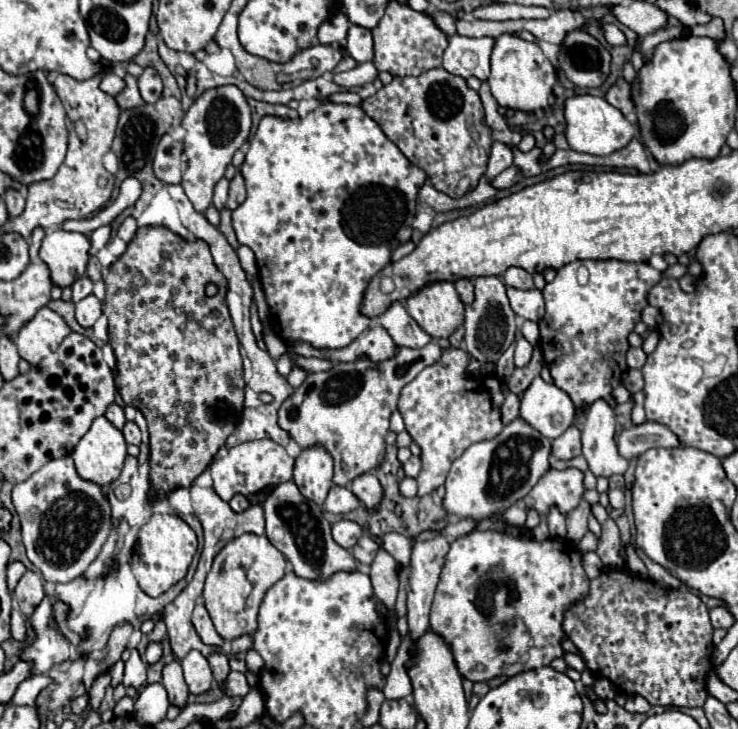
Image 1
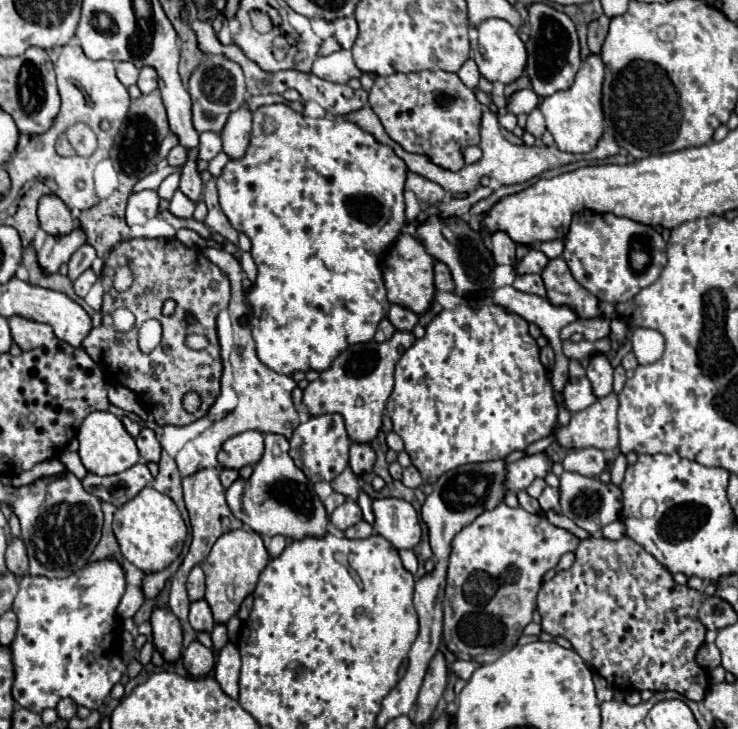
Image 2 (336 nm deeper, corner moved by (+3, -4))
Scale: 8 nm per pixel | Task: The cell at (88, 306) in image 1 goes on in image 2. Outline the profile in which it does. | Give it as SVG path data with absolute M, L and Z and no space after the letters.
M86 270L76 282L74 282L74 290L80 298L84 298L88 294L88 290L94 286L94 282L98 280L98 276L92 272L92 270Z

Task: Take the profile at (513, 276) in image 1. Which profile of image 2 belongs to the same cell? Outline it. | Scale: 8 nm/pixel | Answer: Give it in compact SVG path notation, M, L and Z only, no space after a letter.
M494 232L492 234L492 256L496 264L506 264L506 266L516 266L516 244L510 240L508 234L504 232Z

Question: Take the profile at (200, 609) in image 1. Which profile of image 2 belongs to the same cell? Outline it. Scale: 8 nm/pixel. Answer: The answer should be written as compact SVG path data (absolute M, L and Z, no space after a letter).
M194 566L190 576L188 576L188 598L190 602L202 600L204 598L204 572L200 566Z

